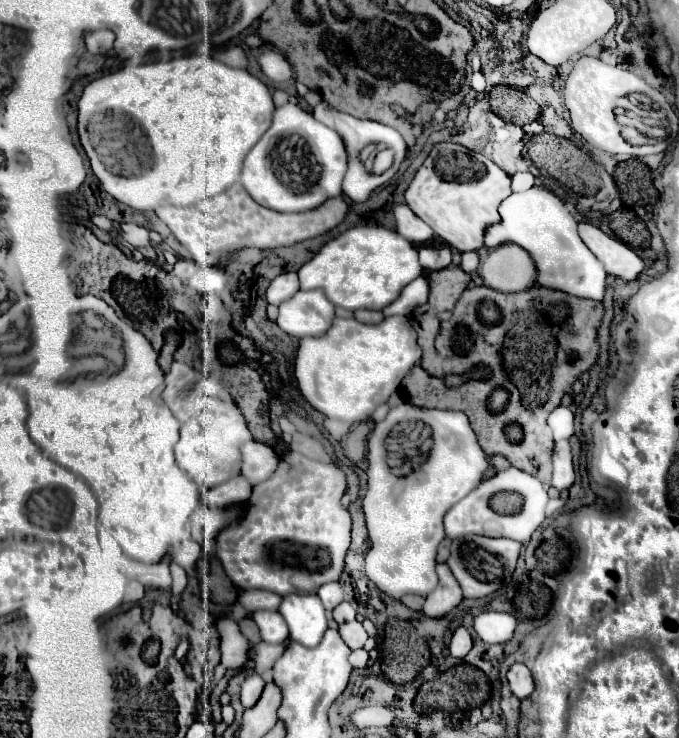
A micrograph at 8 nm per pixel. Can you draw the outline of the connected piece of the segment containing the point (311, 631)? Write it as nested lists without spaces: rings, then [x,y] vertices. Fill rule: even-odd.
[[[288,594],[278,612],[290,628],[290,638],[308,648],[316,646],[328,628],[324,606],[316,594]]]

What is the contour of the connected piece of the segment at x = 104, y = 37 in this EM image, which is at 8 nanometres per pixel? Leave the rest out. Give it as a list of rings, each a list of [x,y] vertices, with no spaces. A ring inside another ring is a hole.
[[[98,30],[98,32],[90,32],[86,36],[86,48],[92,54],[106,54],[114,44],[114,34],[108,30]]]

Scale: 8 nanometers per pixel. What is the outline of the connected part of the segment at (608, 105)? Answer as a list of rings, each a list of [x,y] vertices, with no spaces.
[[[582,56],[576,60],[570,76],[564,84],[564,102],[570,112],[572,128],[592,146],[610,152],[610,154],[624,154],[624,140],[620,136],[620,124],[616,122],[614,108],[616,98],[624,96],[624,88],[620,84],[622,72],[618,68],[612,68],[604,64],[600,58]]]

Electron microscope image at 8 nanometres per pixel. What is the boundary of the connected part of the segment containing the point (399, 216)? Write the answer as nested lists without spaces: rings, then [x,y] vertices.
[[[394,204],[392,214],[396,220],[396,232],[412,244],[426,244],[434,238],[432,228],[428,228],[406,204]]]

